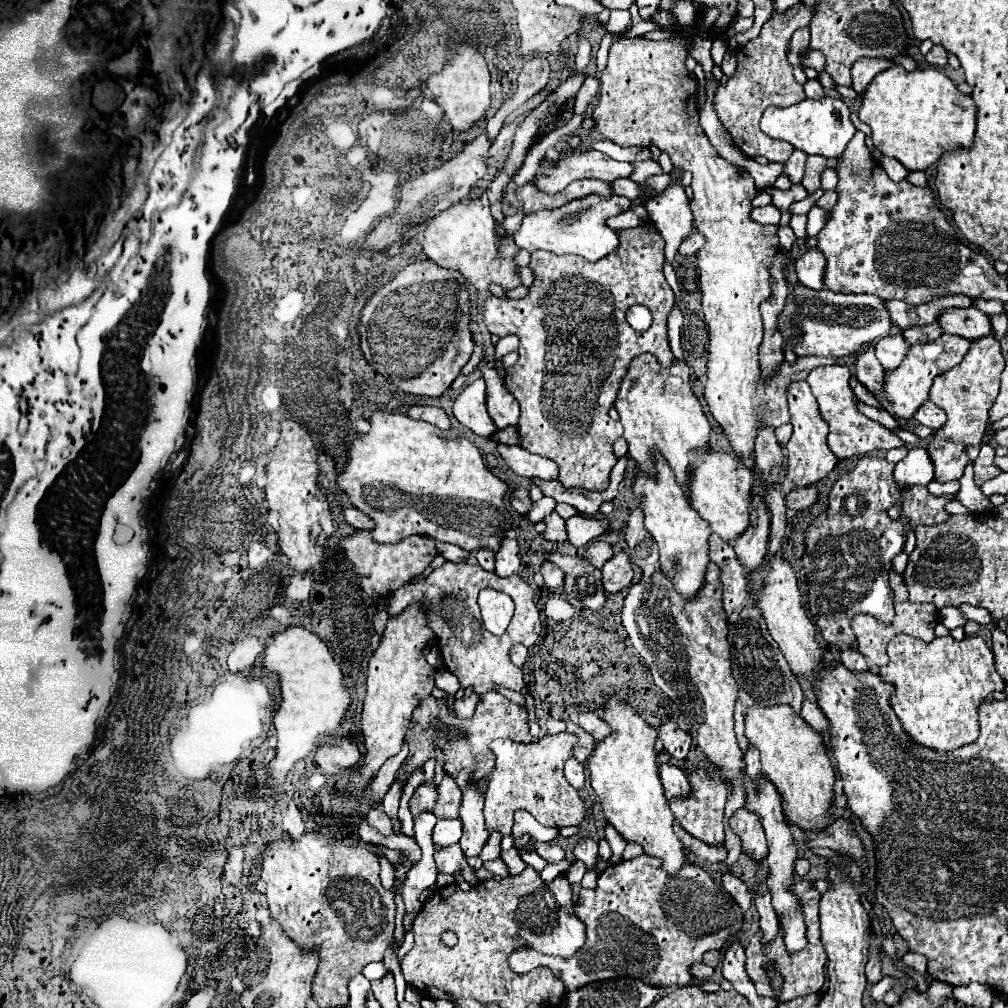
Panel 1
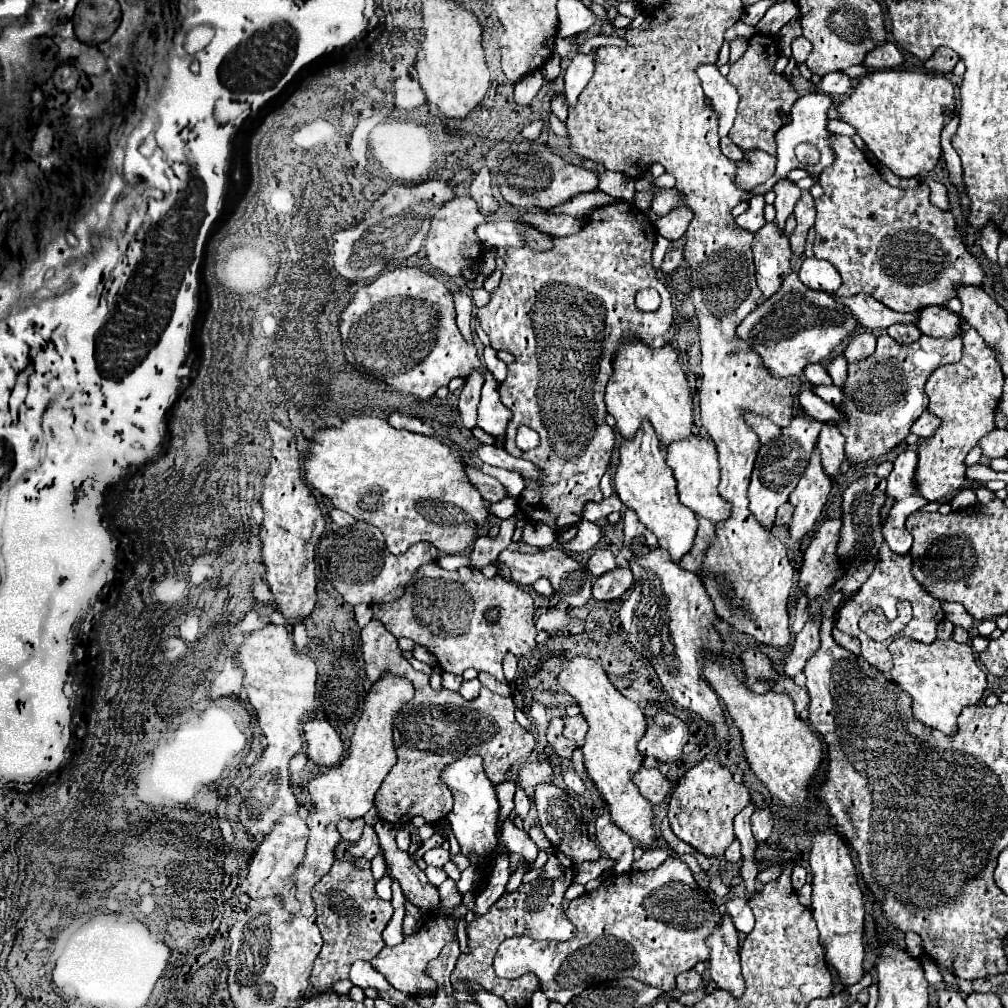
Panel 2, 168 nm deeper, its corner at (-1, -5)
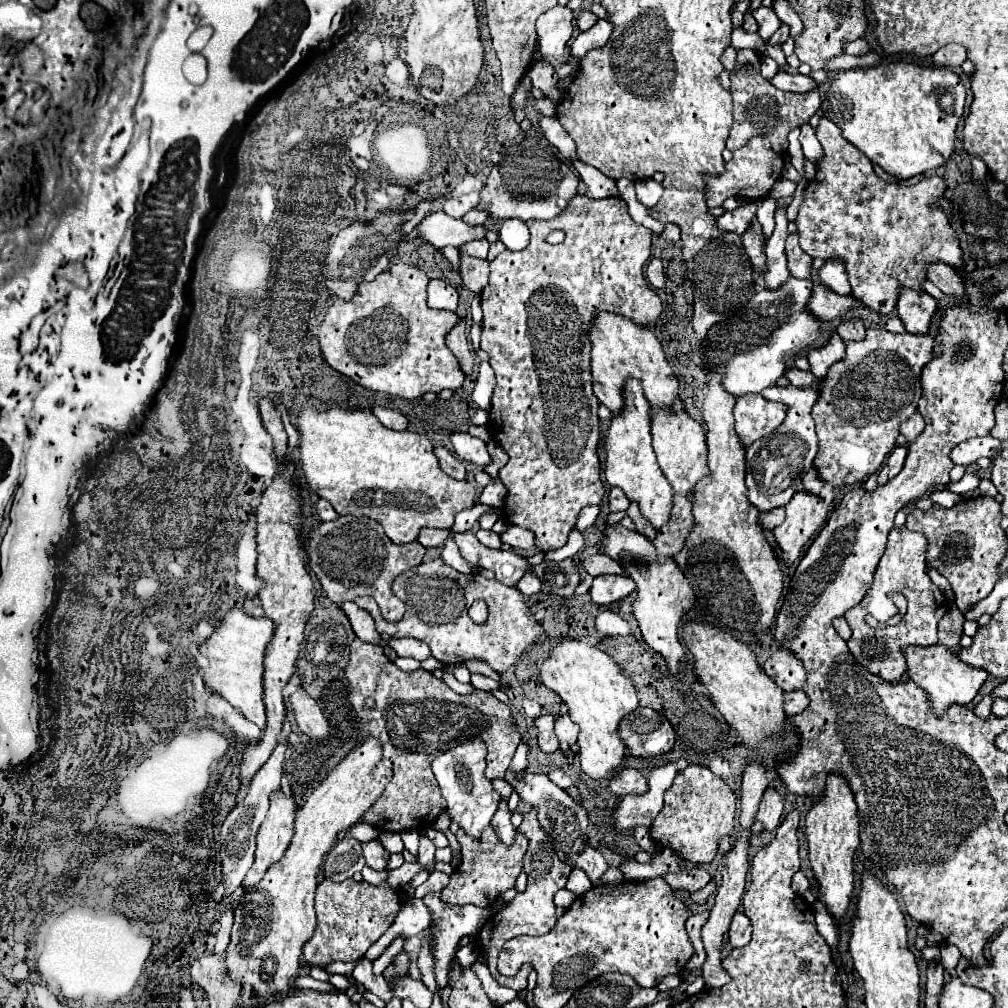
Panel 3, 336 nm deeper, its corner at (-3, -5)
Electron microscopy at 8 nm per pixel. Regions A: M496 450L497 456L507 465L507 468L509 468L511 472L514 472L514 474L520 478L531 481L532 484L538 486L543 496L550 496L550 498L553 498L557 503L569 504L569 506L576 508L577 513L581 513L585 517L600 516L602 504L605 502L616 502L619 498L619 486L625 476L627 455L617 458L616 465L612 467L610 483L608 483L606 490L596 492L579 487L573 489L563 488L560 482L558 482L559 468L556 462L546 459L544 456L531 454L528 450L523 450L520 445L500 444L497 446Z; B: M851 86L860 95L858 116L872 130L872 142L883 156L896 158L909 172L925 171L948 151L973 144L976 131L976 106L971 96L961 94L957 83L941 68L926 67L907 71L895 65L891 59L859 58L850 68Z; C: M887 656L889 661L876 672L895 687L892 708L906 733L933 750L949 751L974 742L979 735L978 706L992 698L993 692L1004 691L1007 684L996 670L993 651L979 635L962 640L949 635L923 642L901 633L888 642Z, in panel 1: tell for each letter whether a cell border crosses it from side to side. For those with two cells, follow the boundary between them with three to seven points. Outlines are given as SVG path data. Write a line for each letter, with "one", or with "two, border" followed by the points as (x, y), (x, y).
A: two, border (557, 479), (540, 480), (534, 478), (531, 481)
B: two, border (893, 64), (882, 69), (867, 84), (860, 95)
C: one

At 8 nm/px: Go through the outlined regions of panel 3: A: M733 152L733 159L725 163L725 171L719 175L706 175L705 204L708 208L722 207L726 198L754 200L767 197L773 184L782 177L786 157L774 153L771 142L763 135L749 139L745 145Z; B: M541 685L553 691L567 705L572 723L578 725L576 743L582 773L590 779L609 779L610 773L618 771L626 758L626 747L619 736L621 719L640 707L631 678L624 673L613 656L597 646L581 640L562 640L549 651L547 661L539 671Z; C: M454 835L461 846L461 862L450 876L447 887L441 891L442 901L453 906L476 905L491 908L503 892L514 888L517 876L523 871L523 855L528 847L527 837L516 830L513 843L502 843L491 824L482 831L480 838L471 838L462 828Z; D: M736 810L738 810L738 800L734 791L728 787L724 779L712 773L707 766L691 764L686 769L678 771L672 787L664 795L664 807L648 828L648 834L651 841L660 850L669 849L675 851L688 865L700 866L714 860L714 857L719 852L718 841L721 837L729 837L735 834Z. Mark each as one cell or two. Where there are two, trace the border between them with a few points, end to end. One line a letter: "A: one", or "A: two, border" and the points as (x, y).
A: one
B: one
C: one
D: one

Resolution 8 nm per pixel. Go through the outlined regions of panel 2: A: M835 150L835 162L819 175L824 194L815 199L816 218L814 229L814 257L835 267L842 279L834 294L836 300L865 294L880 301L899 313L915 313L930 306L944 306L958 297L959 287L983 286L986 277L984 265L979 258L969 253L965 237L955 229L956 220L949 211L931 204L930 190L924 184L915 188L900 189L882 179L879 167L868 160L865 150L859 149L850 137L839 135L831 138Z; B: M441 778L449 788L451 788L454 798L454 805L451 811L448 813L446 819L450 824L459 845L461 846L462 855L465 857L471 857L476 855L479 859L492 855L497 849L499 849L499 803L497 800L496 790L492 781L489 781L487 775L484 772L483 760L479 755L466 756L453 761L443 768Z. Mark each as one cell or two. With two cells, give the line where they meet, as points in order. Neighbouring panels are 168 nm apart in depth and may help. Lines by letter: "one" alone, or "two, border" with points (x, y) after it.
A: one
B: one

